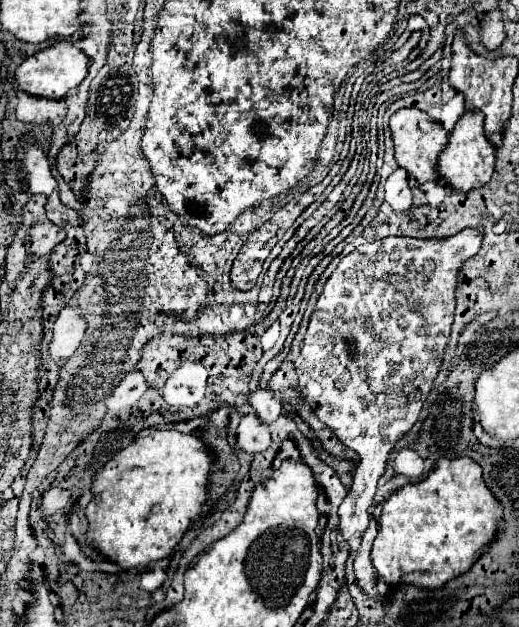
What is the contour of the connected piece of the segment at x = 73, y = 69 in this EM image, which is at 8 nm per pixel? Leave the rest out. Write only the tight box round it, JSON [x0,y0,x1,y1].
[16,40,88,98]

